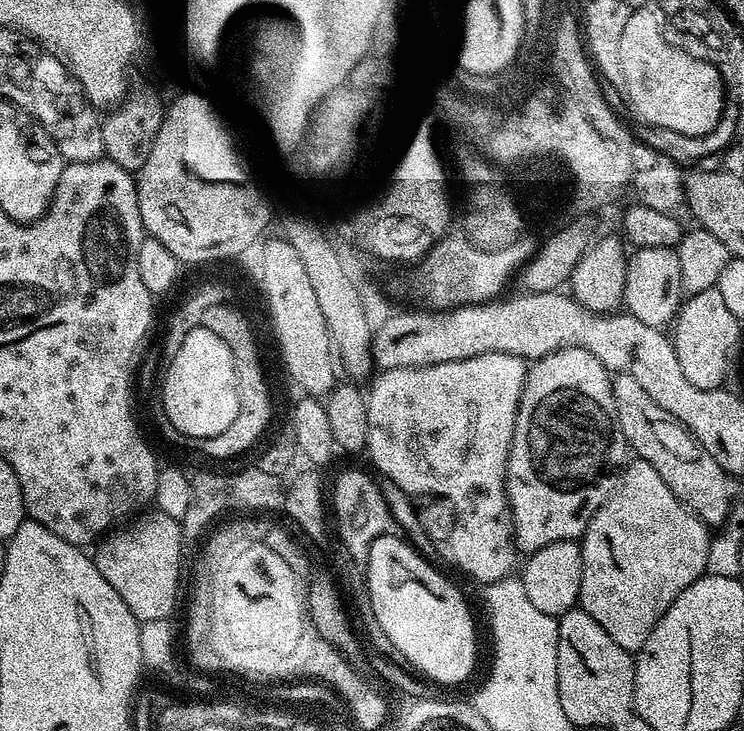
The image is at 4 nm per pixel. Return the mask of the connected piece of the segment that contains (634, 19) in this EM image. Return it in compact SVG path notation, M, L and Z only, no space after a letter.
M646 2L640 8L636 8L630 14L630 18L626 22L626 30L622 30L622 81L623 87L628 87L628 100L636 107L636 112L641 116L640 120L645 124L656 125L658 127L669 127L670 130L680 131L684 135L706 135L719 122L720 116L723 114L725 104L725 87L721 80L720 71L710 61L702 61L698 58L691 57L690 54L684 53L680 49L676 49L664 37L664 26L666 24L665 16L662 10L655 2Z

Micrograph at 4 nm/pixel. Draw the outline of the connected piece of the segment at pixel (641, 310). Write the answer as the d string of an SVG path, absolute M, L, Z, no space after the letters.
M638 248L628 256L628 270L624 283L623 307L627 315L646 322L646 326L663 329L664 324L671 325L676 320L686 293L682 286L682 266L678 266L678 254L670 248Z

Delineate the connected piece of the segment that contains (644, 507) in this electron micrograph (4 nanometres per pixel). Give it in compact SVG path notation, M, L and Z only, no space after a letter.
M633 459L623 469L620 487L590 518L579 541L582 550L579 607L618 646L635 654L650 638L662 614L670 610L674 598L705 575L711 544L709 525L702 523L675 496L650 462Z

